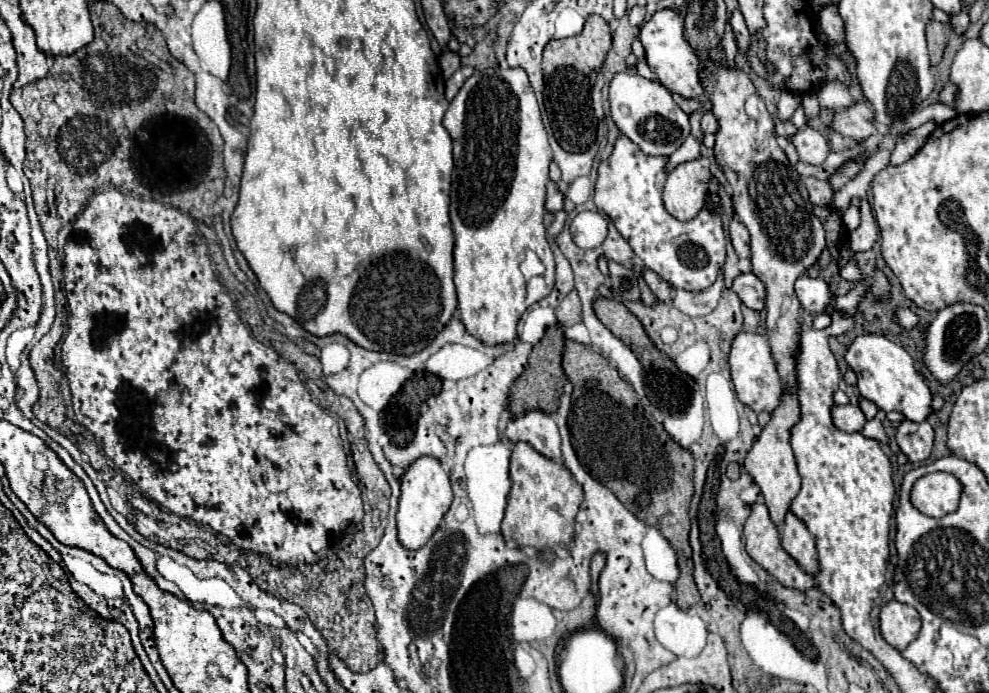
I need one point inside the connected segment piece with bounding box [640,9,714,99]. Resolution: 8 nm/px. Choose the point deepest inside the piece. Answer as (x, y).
(676, 64)

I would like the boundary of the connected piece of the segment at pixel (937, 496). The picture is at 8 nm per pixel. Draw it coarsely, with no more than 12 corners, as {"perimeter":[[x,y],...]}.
{"perimeter":[[928,473],[912,487],[912,503],[930,517],[958,509],[962,483]]}

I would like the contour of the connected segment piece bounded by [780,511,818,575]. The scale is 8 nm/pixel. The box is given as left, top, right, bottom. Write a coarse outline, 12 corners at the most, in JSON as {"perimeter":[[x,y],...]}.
{"perimeter":[[792,511],[780,527],[782,547],[812,575],[814,537]]}

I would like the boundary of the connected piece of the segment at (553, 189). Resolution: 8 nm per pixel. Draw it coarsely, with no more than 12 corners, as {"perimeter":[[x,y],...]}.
{"perimeter":[[554,181],[546,187],[546,209],[556,213],[564,207],[564,195]]}

